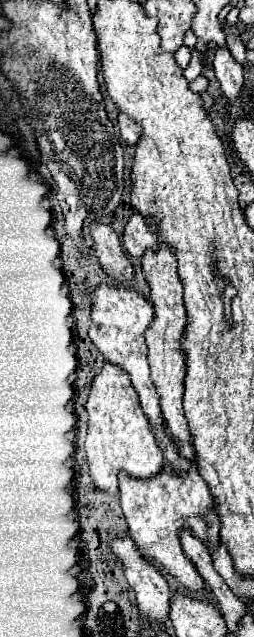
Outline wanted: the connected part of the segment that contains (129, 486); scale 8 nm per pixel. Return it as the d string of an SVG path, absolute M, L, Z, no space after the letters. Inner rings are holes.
M167 466L161 474L157 474L151 480L137 480L129 478L127 474L119 474L119 490L121 490L121 506L123 514L129 526L129 536L141 550L141 554L151 560L159 562L179 584L185 586L189 596L203 598L209 594L205 580L193 566L193 562L183 554L179 532L191 530L193 536L197 536L207 550L219 546L219 514L217 514L217 502L205 484L205 480L197 474L195 468L191 468L183 476L175 476Z

